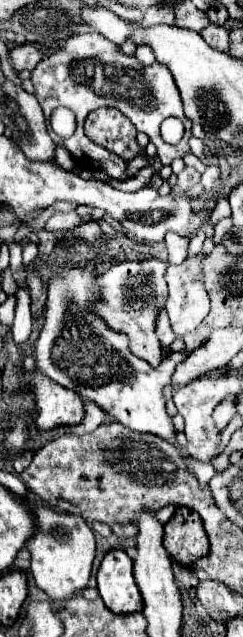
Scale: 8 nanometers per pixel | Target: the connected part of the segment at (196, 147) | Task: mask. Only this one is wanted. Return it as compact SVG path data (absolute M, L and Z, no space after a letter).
M192 138L192 140L190 140L190 152L192 152L194 156L198 156L206 166L218 164L218 160L216 160L216 158L208 158L208 156L204 154L204 142L202 142L202 140L198 140L198 138Z

